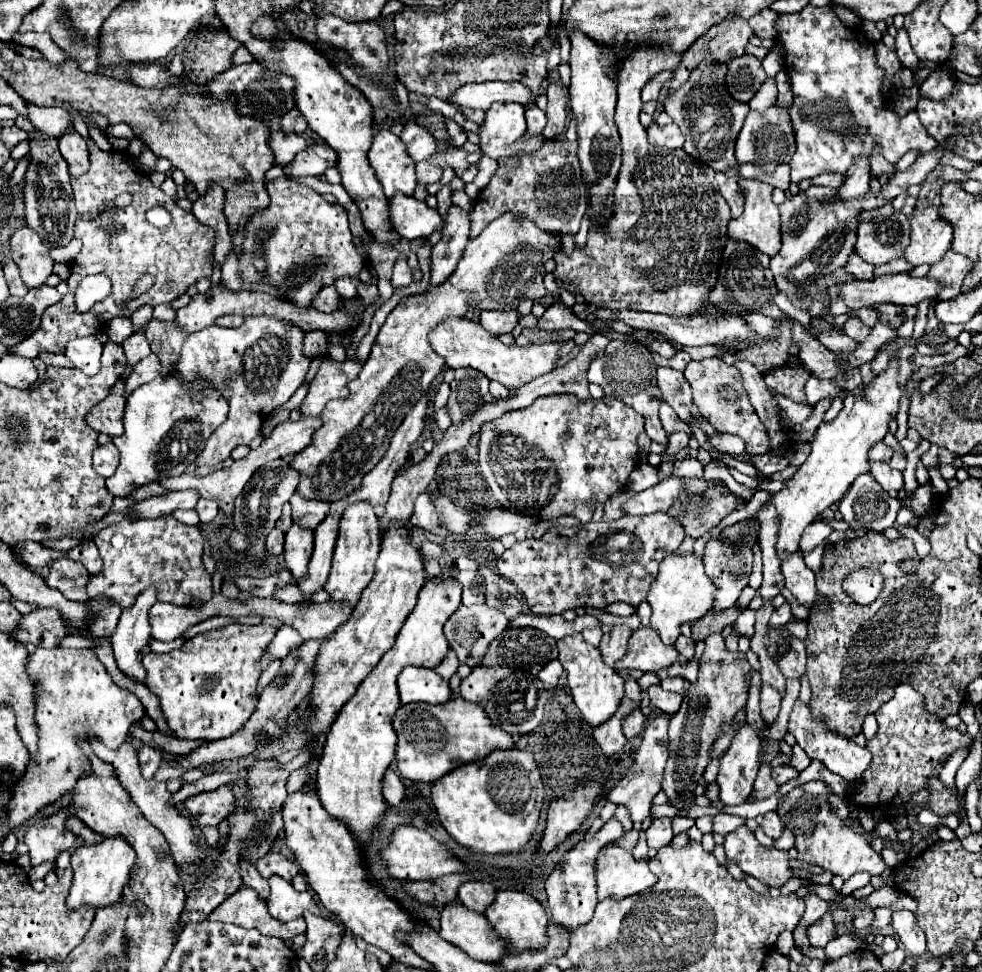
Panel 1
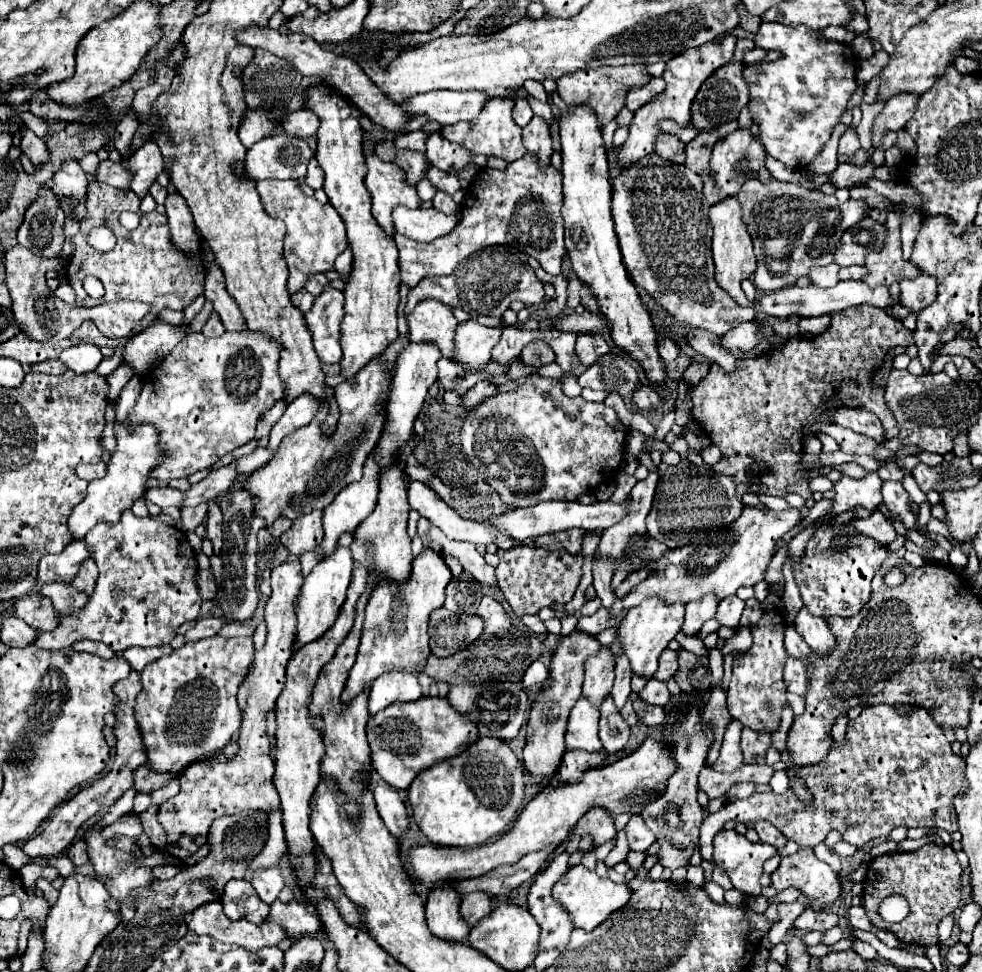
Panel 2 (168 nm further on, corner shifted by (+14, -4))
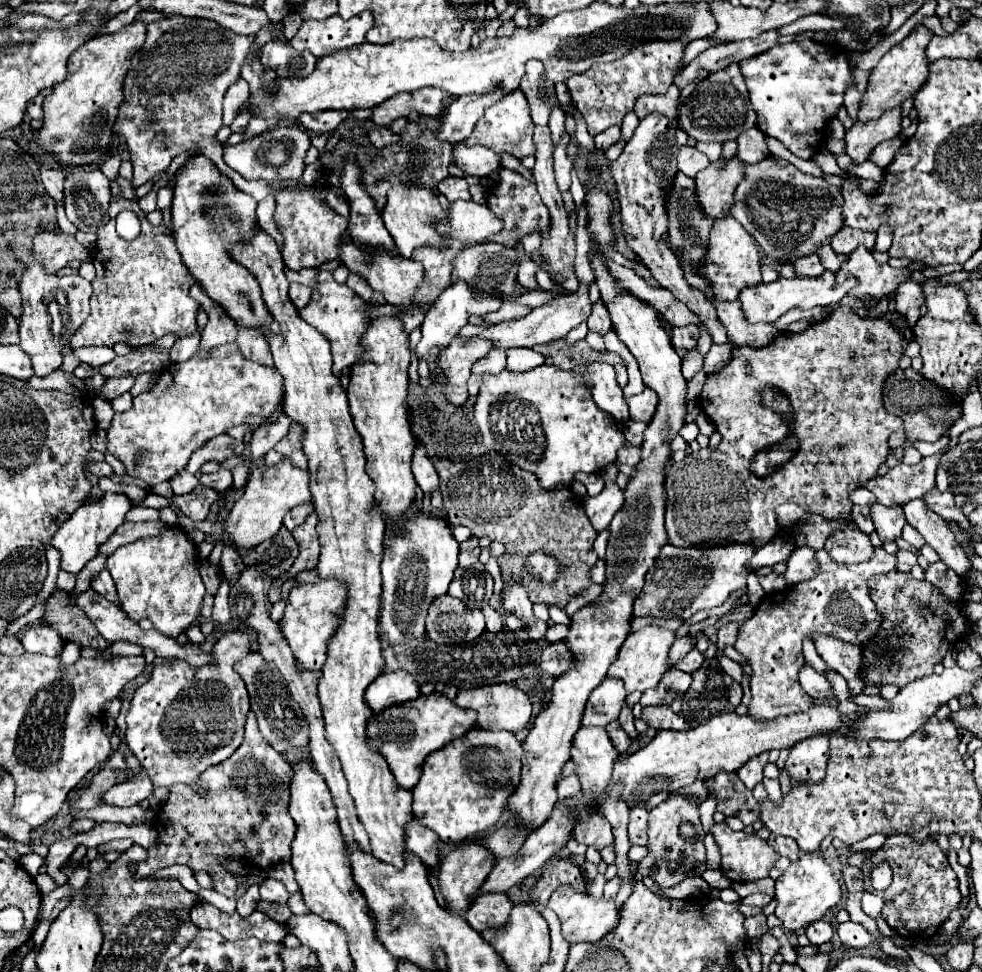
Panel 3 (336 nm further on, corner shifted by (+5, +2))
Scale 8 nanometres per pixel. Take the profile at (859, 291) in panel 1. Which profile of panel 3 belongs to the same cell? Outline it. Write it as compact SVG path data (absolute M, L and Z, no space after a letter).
M824 272L822 276L816 278L778 278L770 284L756 284L750 288L744 288L738 294L738 300L742 304L744 316L748 322L756 324L756 322L764 322L764 324L772 324L776 322L782 314L786 314L792 308L814 308L814 306L830 306L834 302L838 302L842 296L846 296L850 292L850 288L854 288L854 280L846 280L842 286L836 286L834 280L834 272Z

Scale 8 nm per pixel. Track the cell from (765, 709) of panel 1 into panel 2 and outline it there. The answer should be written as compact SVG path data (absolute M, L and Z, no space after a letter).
M743 728L741 748L745 756L745 764L765 764L765 752L771 744L769 734L757 734L751 728Z

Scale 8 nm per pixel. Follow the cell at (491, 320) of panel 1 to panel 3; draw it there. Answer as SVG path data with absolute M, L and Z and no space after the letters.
M456 336L448 348L438 356L438 368L446 374L446 386L444 386L444 398L448 404L460 406L468 400L468 378L470 378L470 366L486 356L490 352L490 342L486 340L470 340Z

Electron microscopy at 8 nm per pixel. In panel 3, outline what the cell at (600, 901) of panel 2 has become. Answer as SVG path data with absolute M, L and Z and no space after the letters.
M562 886L558 890L552 892L550 900L548 900L548 908L552 912L556 912L556 916L562 922L562 936L570 942L598 942L602 936L606 936L608 932L612 932L618 926L618 910L616 904L612 900L594 900L590 898L586 892L584 894L576 894L572 888Z

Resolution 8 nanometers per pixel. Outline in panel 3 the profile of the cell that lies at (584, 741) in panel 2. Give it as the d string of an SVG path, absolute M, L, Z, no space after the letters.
M580 728L574 736L570 760L576 764L574 774L578 776L582 790L592 796L602 796L604 788L612 778L618 750L610 744L604 728Z

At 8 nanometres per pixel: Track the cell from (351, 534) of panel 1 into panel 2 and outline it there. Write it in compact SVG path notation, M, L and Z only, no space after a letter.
M339 546L329 558L325 558L325 562L321 562L321 566L317 566L317 570L313 570L305 578L301 588L301 598L297 602L297 646L299 648L307 642L313 642L321 634L325 634L329 626L333 626L345 602L345 592L351 582L351 572L353 572L353 554L347 546Z

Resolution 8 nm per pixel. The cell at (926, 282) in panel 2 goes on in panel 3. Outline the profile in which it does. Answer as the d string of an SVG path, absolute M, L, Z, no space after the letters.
M908 280L908 282L898 286L898 290L896 290L896 312L906 318L910 328L914 328L914 324L918 322L922 304L924 304L924 294L922 294L922 286L918 282Z

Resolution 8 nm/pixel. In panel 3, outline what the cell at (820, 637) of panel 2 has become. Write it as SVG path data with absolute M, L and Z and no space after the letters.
M818 636L816 650L824 658L830 670L840 674L852 694L862 694L866 688L864 678L860 676L862 670L862 650L854 644L842 644L830 636Z

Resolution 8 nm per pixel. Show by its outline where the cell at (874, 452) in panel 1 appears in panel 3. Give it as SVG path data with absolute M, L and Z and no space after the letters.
M874 504L870 506L874 512L874 524L876 524L876 532L882 538L882 542L892 542L896 538L900 538L902 528L906 524L904 512L900 506L894 508L886 508L882 504Z

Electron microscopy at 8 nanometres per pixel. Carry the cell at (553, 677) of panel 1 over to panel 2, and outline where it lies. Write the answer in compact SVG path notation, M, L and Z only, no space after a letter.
M537 660L537 662L533 662L533 664L527 668L521 684L523 684L525 688L529 688L529 686L535 686L535 684L543 684L545 680L547 680L547 666L545 666L541 660Z

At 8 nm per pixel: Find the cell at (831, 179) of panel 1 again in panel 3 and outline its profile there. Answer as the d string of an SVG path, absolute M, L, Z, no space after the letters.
M896 134L892 140L886 140L886 142L878 144L878 146L874 148L874 152L870 154L870 160L872 160L876 166L886 168L886 166L890 164L890 160L894 158L896 150L898 150L902 144L904 144L904 136L902 136L902 134Z

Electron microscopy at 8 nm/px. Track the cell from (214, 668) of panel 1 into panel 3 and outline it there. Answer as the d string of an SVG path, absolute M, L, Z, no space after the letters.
M228 632L214 644L212 650L212 658L218 660L218 664L194 668L184 660L166 660L154 666L152 678L140 686L138 692L134 692L126 716L126 744L140 760L154 786L172 786L182 782L200 796L208 794L208 790L198 780L200 774L206 768L224 762L244 740L244 724L250 712L250 700L242 678L234 672L232 662L238 662L248 652L250 636L244 632Z

